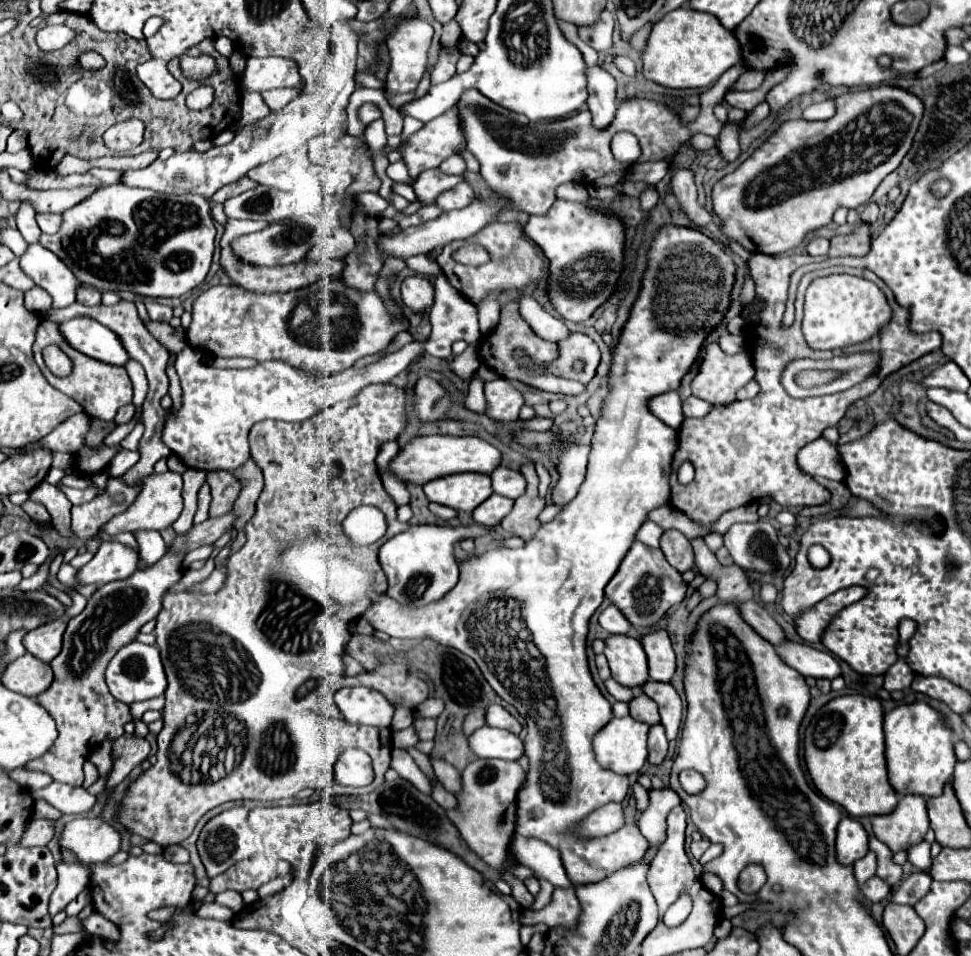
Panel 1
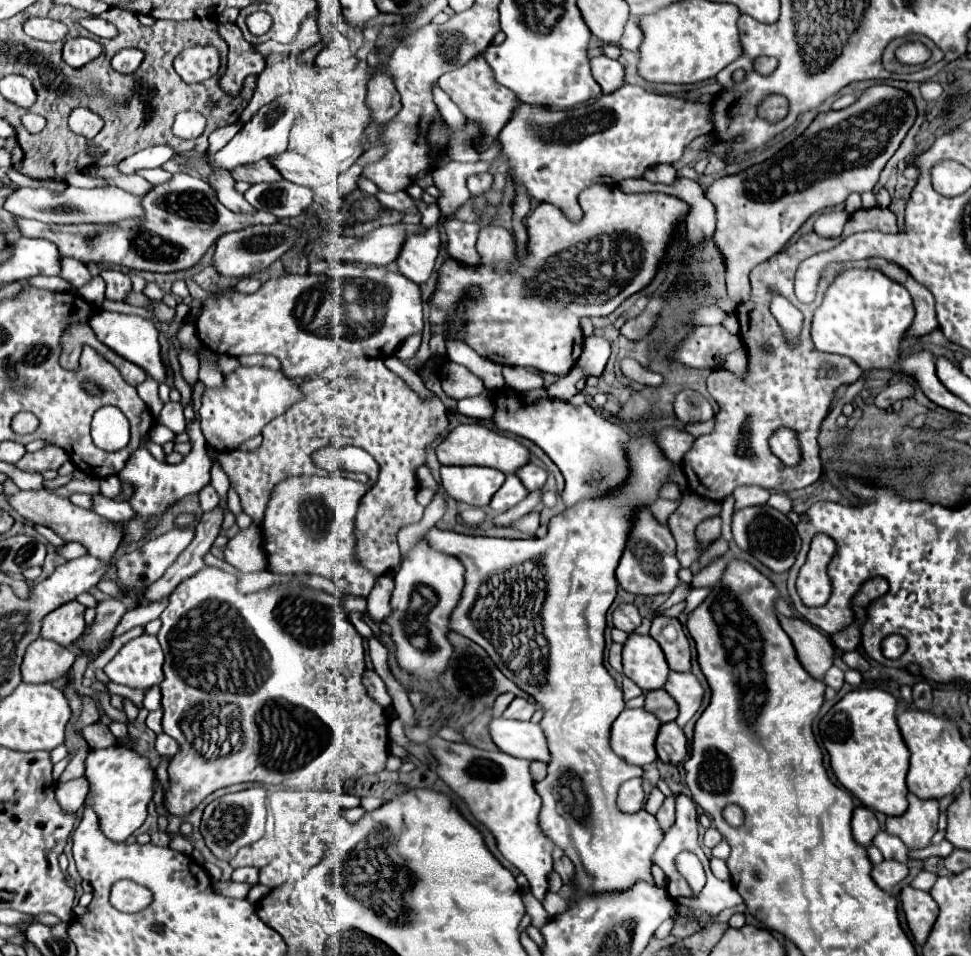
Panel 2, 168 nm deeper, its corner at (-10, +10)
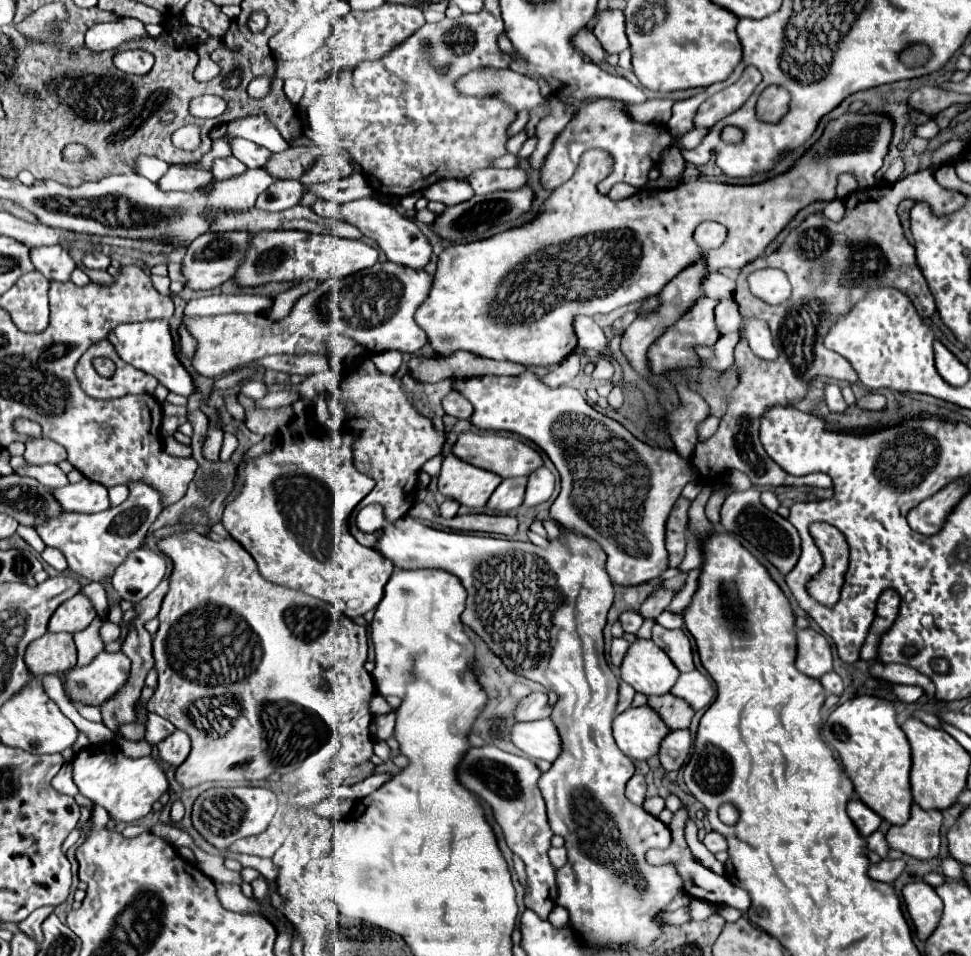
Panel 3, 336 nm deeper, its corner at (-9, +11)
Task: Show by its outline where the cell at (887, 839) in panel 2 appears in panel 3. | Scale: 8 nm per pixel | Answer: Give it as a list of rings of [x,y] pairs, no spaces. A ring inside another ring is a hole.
[[[876,831],[876,833],[872,833],[868,837],[868,849],[876,851],[882,859],[886,859],[888,851],[890,851],[890,847],[888,847],[888,843],[886,843],[886,839],[884,839],[884,835],[880,831]]]

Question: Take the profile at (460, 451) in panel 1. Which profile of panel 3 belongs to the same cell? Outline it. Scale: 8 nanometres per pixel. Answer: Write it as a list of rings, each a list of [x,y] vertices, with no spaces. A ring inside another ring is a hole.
[[[462,431],[458,441],[452,447],[452,453],[466,463],[480,467],[480,469],[486,469],[486,471],[494,471],[496,475],[500,475],[504,479],[506,477],[518,477],[518,475],[530,475],[534,469],[538,469],[542,465],[542,457],[534,447],[526,445],[520,439],[504,437],[504,435],[498,435],[498,433],[478,435],[478,433],[472,433],[472,431]]]

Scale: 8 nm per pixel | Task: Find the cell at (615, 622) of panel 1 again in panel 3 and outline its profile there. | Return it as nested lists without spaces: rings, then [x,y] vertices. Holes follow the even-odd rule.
[[[624,611],[618,621],[622,623],[622,629],[624,629],[626,633],[636,633],[636,631],[640,629],[640,625],[642,625],[644,619],[642,619],[642,615],[636,613],[636,611]]]

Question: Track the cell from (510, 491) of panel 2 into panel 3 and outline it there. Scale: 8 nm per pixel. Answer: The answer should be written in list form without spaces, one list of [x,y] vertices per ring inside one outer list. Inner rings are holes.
[[[508,477],[496,487],[486,507],[496,513],[508,513],[518,505],[522,505],[524,489],[526,489],[526,477]]]

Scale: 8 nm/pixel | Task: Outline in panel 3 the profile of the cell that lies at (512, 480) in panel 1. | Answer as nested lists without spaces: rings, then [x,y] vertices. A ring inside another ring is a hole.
[[[546,467],[536,469],[534,473],[528,475],[524,505],[530,507],[530,505],[538,505],[538,503],[548,501],[552,495],[552,489],[554,489],[554,475]]]

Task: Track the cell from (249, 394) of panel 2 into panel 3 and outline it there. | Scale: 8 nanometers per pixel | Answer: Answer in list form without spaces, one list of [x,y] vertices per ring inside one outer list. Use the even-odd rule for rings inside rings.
[[[250,379],[250,381],[244,381],[244,383],[242,383],[242,387],[240,387],[240,395],[258,401],[258,399],[262,399],[262,397],[268,395],[268,387],[266,387],[264,381]]]

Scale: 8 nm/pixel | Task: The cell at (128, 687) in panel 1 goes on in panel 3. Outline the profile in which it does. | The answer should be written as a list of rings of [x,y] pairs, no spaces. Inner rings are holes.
[[[102,651],[88,667],[74,667],[66,673],[66,693],[76,703],[102,705],[128,679],[130,659],[118,653]]]

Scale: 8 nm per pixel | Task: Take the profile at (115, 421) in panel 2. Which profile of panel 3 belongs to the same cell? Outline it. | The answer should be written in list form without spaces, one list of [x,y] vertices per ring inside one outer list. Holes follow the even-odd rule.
[[[128,481],[128,489],[130,489],[128,499],[118,507],[94,515],[64,513],[62,517],[52,517],[44,525],[36,527],[36,531],[40,533],[48,547],[56,547],[66,555],[68,567],[74,573],[100,583],[104,575],[114,573],[114,569],[128,557],[130,551],[142,547],[144,537],[148,535],[152,523],[164,509],[162,493],[158,493],[148,483]]]

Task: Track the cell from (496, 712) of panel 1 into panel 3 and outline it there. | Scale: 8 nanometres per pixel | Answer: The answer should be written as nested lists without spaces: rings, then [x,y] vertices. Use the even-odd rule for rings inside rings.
[[[530,693],[528,697],[518,701],[518,705],[514,709],[514,719],[516,721],[546,719],[546,717],[550,717],[550,711],[552,711],[552,705],[548,705],[546,693]]]

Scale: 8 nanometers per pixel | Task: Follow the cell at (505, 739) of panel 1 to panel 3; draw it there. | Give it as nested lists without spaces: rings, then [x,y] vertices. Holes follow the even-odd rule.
[[[550,719],[514,723],[510,729],[510,739],[530,759],[544,759],[552,763],[560,753],[558,731]]]

